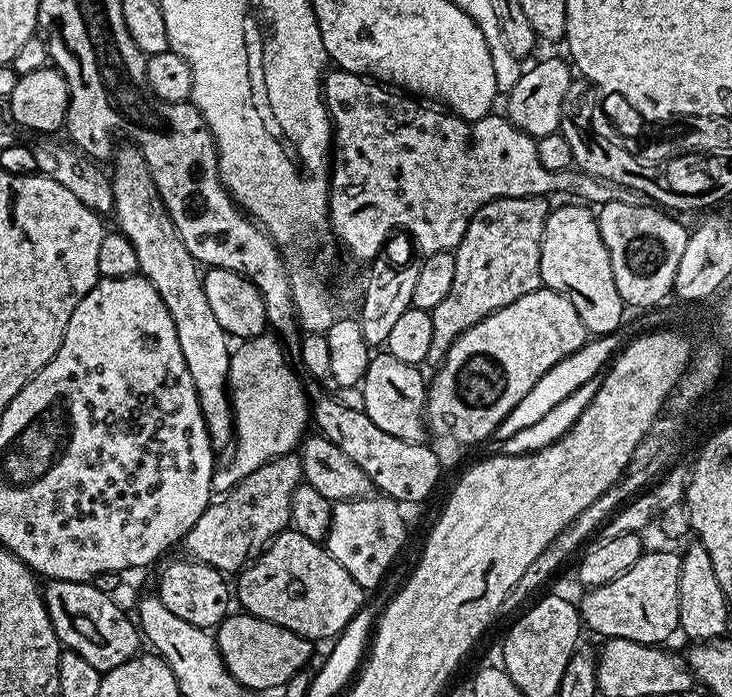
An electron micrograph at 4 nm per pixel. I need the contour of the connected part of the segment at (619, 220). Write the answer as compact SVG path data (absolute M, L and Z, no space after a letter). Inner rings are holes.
M610 202L599 205L596 221L602 234L602 242L606 242L606 250L610 254L610 266L614 270L614 286L618 286L618 294L625 305L641 310L652 310L663 305L663 300L670 296L674 274L678 274L678 261L686 250L689 229L683 228L675 215L647 203L627 204L626 202Z

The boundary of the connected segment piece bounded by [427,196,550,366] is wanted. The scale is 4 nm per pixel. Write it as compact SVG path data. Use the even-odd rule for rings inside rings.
M543 196L502 198L482 206L474 214L462 242L454 250L454 286L431 311L434 335L430 341L429 365L441 364L452 343L482 317L540 289L542 230L550 211L548 202Z

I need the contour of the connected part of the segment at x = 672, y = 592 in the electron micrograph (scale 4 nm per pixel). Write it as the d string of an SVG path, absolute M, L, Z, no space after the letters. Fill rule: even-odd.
M645 551L614 582L606 582L597 588L587 589L578 600L578 611L583 627L597 632L600 638L626 638L639 644L663 645L680 626L678 606L678 578L680 556L672 552Z

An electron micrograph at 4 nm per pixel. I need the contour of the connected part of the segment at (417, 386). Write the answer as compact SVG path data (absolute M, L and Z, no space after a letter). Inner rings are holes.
M380 350L369 359L366 374L358 388L364 399L363 412L374 426L378 426L378 430L386 430L386 434L394 434L394 438L415 444L421 443L426 433L428 384L420 371L417 365L402 362L387 350Z

